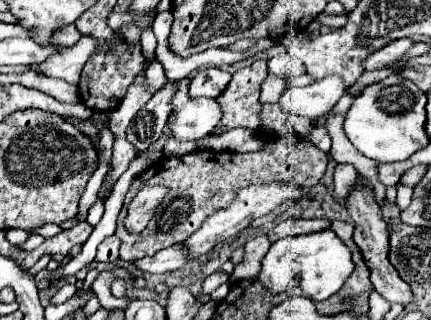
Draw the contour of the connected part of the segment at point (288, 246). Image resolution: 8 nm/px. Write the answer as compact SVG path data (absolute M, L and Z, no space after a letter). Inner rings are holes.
M328 228L322 232L290 236L274 242L262 260L258 280L266 286L266 290L270 290L270 294L302 290L302 294L312 300L328 300L344 286L352 272L354 262L350 248L334 234L332 228Z

